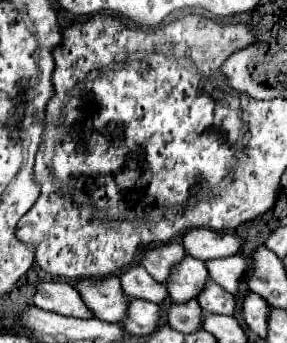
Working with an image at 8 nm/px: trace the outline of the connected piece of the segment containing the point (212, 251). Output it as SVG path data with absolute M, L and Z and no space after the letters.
M190 229L182 237L182 245L190 257L208 261L208 259L236 255L242 241L236 235L228 235L228 233L218 233L210 229Z

